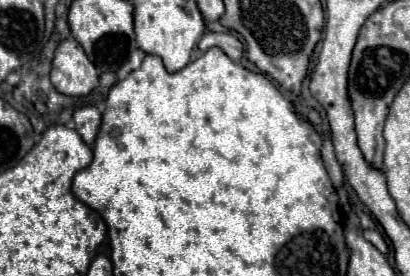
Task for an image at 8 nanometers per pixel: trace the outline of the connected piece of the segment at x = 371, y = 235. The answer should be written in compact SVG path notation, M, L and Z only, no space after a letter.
M364 230L364 238L368 240L368 242L372 242L382 254L390 254L390 248L388 248L388 244L386 244L386 240L384 240L384 236L378 232L378 230Z

